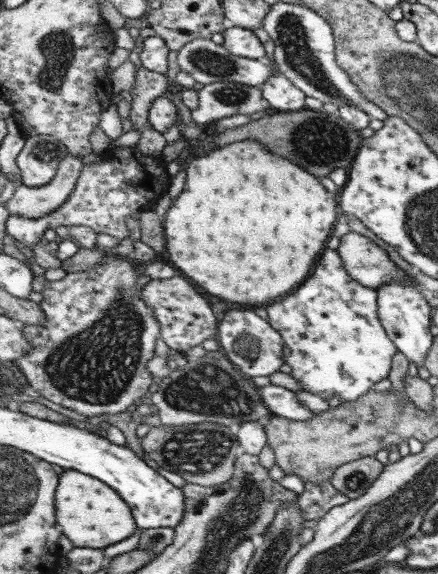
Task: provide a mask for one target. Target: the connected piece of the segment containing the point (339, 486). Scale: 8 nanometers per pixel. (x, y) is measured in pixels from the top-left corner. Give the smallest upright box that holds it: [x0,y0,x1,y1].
[330,456,382,500]

